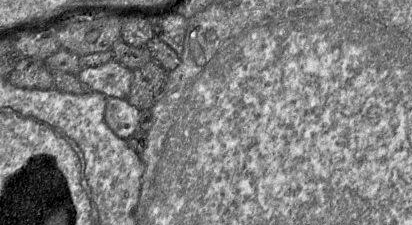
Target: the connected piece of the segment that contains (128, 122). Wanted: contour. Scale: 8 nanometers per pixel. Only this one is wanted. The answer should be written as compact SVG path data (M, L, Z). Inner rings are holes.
M108 97L105 109L105 122L121 139L132 135L139 127L140 110L127 99Z

